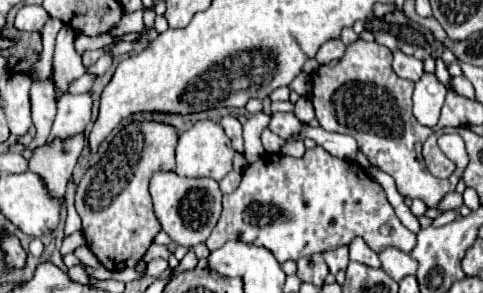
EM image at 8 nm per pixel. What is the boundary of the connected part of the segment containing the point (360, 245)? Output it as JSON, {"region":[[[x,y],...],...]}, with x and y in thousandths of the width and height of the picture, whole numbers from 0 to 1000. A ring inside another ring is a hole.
{"region":[[[737,809],[725,836],[725,891],[741,891],[741,898],[754,898],[762,911],[787,911],[787,884],[783,884],[783,863],[774,863],[754,816]]]}

